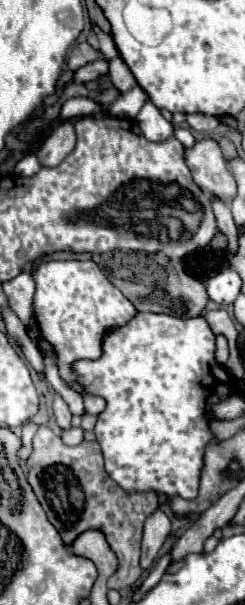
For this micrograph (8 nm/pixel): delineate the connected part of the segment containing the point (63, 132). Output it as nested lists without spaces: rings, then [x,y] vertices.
[[[62,123],[52,131],[52,135],[38,149],[38,161],[42,167],[56,167],[64,161],[64,157],[74,149],[76,133],[70,123]]]

